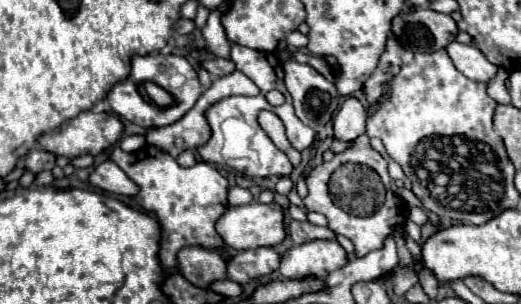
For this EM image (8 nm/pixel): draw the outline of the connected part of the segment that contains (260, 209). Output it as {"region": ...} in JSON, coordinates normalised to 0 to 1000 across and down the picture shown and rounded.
{"region":[[[480,668],[461,681],[438,681],[438,701],[430,701],[430,714],[422,714],[422,727],[415,734],[415,760],[438,813],[457,826],[491,819],[491,813],[526,813],[537,806],[549,780],[545,694],[534,668],[514,668],[514,674]]]}

